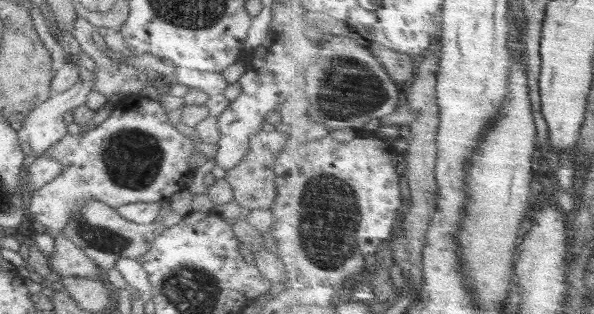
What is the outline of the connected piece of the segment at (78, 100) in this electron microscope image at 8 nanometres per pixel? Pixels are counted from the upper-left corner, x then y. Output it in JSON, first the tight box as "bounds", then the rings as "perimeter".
{"bounds":[18,69,94,155],"perimeter":[[[82,69],[79,79],[67,91],[51,95],[49,99],[32,109],[18,132],[24,140],[28,141],[34,155],[42,155],[44,151],[53,147],[55,143],[69,133],[67,125],[63,121],[63,115],[87,101],[87,96],[92,90],[92,83],[94,83],[93,72]]]}

